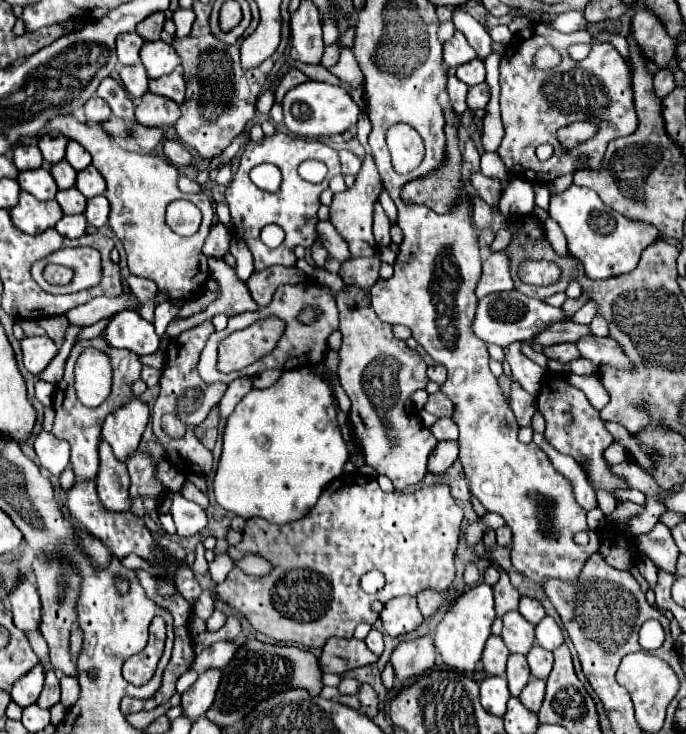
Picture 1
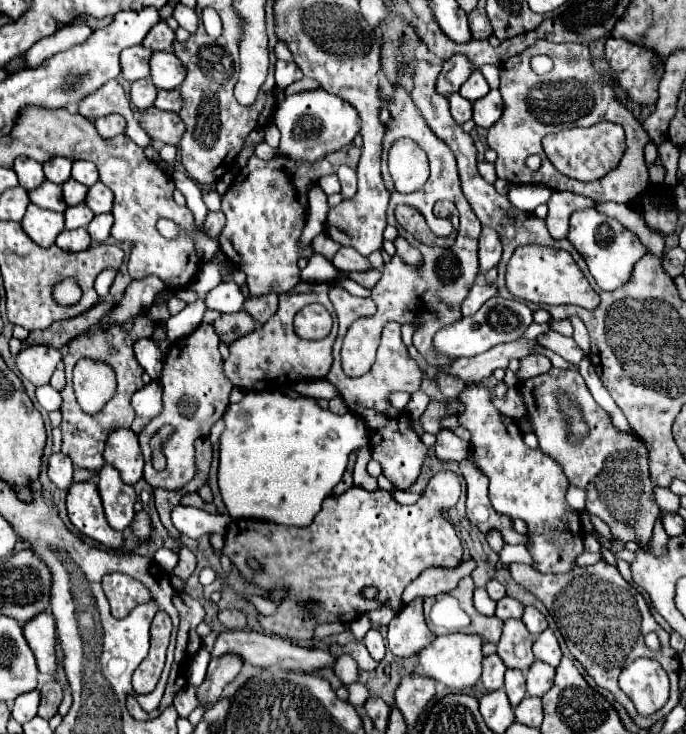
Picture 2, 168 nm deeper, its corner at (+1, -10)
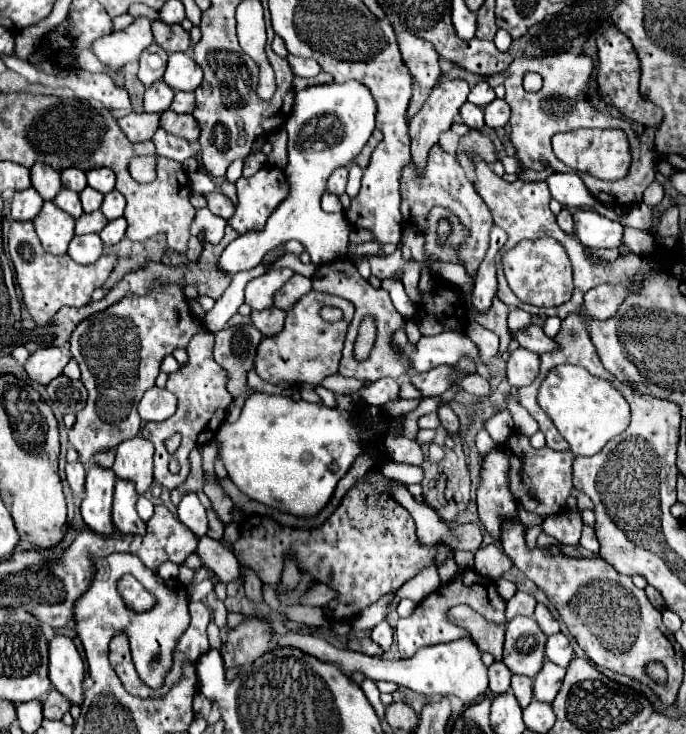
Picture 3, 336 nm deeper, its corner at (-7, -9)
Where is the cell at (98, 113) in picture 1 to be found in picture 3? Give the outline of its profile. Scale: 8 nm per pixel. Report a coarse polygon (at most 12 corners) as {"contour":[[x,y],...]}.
{"contour":[[129,113],[117,119],[133,143],[149,141],[159,129],[159,115]]}

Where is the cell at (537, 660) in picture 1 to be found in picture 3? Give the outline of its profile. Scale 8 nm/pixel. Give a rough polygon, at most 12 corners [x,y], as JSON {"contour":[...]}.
{"contour":[[545,661],[533,679],[533,695],[551,703],[565,669]]}

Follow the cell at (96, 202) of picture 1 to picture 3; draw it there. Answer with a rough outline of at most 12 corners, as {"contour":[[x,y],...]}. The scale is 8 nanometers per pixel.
{"contour":[[123,217],[109,221],[99,233],[105,245],[123,239],[127,223]]}

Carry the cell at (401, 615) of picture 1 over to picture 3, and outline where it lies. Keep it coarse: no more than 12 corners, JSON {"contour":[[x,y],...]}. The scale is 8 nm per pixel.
{"contour":[[475,571],[441,585],[399,619],[403,659],[421,647],[469,633],[447,621],[469,605],[487,621],[505,621],[495,583]]}

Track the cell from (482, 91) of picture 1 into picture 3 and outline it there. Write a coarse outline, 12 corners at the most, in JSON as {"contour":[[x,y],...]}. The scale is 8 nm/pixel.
{"contour":[[503,99],[485,105],[485,125],[505,127],[511,109]]}

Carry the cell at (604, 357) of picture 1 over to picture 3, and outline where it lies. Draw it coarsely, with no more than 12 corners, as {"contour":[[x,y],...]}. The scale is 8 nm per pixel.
{"contour":[[541,325],[515,335],[533,353],[557,349],[555,337],[545,337]]}

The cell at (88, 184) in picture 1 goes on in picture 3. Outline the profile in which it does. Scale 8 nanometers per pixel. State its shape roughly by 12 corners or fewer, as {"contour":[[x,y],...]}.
{"contour":[[109,191],[101,205],[107,219],[123,215],[125,197]]}

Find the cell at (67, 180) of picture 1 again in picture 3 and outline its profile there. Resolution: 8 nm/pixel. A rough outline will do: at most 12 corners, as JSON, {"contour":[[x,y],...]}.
{"contour":[[89,185],[79,193],[85,213],[101,207],[103,195]]}

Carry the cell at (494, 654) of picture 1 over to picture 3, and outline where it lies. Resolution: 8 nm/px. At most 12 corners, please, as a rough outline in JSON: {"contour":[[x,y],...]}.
{"contour":[[503,661],[489,667],[489,689],[495,695],[509,691],[511,671]]}

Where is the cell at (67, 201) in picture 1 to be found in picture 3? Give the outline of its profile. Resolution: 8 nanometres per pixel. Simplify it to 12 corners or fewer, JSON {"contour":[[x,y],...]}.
{"contour":[[101,211],[77,219],[77,235],[99,233],[107,219]]}

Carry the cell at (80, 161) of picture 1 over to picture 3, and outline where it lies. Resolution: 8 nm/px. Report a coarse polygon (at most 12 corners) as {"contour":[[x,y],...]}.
{"contour":[[107,167],[87,171],[87,183],[99,193],[115,187],[115,173]]}

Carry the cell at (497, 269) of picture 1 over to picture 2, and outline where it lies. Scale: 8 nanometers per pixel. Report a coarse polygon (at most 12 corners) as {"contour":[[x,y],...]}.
{"contour":[[475,280],[461,304],[463,316],[473,316],[491,296],[497,286]]}

